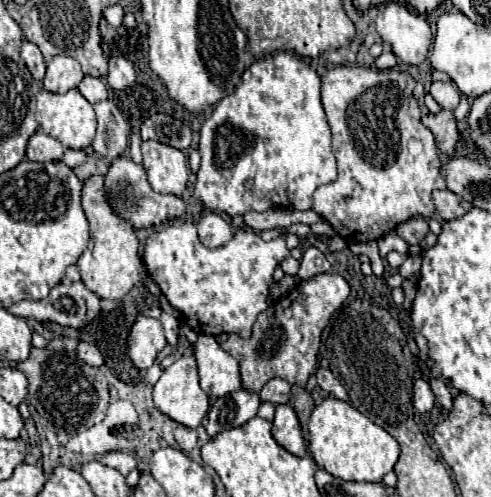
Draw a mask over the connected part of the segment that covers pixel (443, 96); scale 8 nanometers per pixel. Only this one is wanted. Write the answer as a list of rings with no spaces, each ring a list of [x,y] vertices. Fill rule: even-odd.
[[[452,81],[432,83],[430,95],[436,99],[436,103],[438,103],[442,109],[454,111],[454,109],[458,107],[458,103],[460,103],[460,91],[458,91],[458,87],[456,87]]]

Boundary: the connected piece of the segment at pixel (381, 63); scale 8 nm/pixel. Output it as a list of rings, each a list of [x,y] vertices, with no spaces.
[[[386,47],[384,53],[374,61],[374,65],[376,65],[378,69],[392,69],[392,67],[396,65],[396,55],[392,55],[392,51]]]

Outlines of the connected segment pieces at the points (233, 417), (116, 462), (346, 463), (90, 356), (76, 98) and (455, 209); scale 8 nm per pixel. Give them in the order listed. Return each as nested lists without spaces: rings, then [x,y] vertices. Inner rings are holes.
[[[244,389],[216,399],[208,411],[208,425],[206,425],[208,437],[212,439],[222,431],[244,425],[246,421],[256,417],[258,407],[260,407],[258,395],[248,393]]]
[[[110,451],[110,453],[102,455],[100,461],[108,467],[118,469],[122,475],[128,475],[132,469],[136,469],[136,459],[128,453],[122,453],[122,451]]]
[[[326,397],[314,407],[308,421],[308,441],[310,453],[318,467],[344,481],[382,481],[382,477],[394,469],[400,447],[398,441],[388,435],[382,427],[354,409],[348,401]]]
[[[86,341],[78,343],[78,355],[80,355],[80,359],[84,359],[84,363],[88,363],[92,367],[98,367],[98,365],[104,363],[104,357],[102,357],[100,349],[92,343],[86,343]]]
[[[70,89],[64,95],[58,93],[50,93],[50,91],[40,91],[38,93],[38,111],[36,111],[36,119],[40,121],[40,127],[44,133],[52,135],[54,139],[58,139],[64,147],[68,149],[86,149],[92,145],[94,141],[94,133],[96,133],[96,113],[92,109],[92,105],[80,95],[78,89]]]
[[[448,189],[434,191],[432,193],[432,199],[434,199],[434,205],[436,205],[438,215],[444,221],[458,219],[458,217],[466,215],[472,209],[472,203],[464,203],[464,199],[460,199],[460,195],[456,195],[456,193],[448,191]]]

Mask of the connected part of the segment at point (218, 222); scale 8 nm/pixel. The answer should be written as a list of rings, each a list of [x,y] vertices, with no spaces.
[[[208,211],[196,223],[196,227],[198,227],[198,237],[200,237],[202,245],[208,249],[218,249],[218,247],[226,245],[234,235],[232,227],[224,221],[224,217],[214,211]]]

